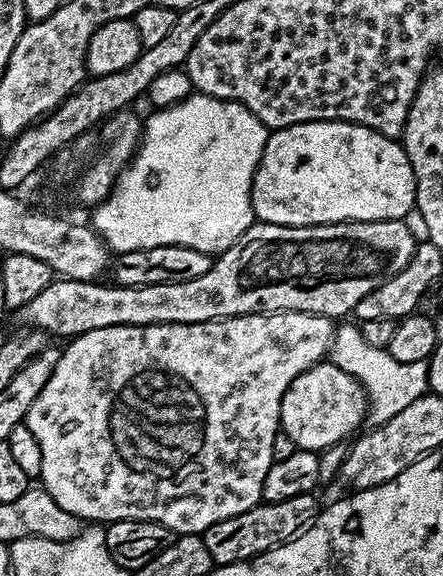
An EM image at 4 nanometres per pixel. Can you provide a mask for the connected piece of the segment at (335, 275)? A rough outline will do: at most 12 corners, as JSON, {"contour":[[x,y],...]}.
{"contour":[[255,221],[184,284],[50,282],[19,327],[331,320],[412,260],[405,221]]}

